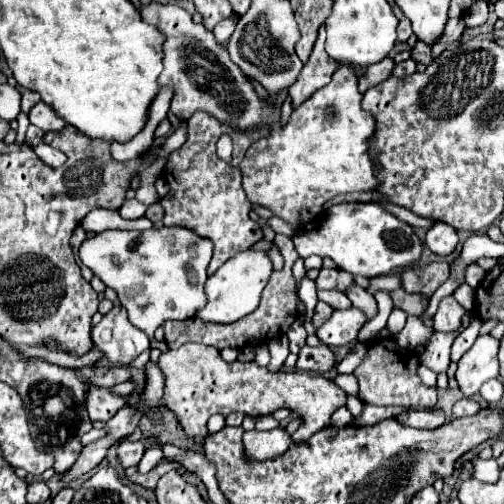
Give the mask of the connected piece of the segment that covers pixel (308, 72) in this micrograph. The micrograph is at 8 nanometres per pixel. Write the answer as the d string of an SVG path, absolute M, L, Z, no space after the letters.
M321 26L317 42L313 46L313 52L311 52L307 64L303 66L303 70L301 70L295 86L291 86L291 90L289 90L293 106L305 102L313 92L317 92L319 88L323 88L325 84L329 84L331 76L335 74L337 68L339 68L339 62L333 60L325 52L325 30Z

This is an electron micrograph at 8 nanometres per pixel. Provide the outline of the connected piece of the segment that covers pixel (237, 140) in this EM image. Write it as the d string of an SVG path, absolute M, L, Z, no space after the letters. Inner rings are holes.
M197 112L191 120L187 120L187 142L179 150L171 152L167 158L163 178L169 184L169 192L159 200L159 204L165 210L163 224L191 228L199 236L205 236L215 244L209 274L213 274L225 260L239 254L241 250L251 248L255 242L263 238L261 226L249 218L251 202L245 196L239 172L239 164L247 152L247 146L263 134L267 134L267 130L241 132L231 126L223 126L219 120L205 112ZM221 134L229 134L233 140L231 170L215 154L215 144Z

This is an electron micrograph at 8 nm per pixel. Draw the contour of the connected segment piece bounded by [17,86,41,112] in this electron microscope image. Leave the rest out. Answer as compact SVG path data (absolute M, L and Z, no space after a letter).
M17 86L17 90L21 92L21 112L29 112L41 100L39 94L35 94L33 90L27 90L23 86Z

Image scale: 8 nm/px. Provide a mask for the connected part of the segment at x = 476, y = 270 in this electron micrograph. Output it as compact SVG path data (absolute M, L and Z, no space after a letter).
M477 262L469 264L467 270L465 270L465 282L467 282L469 286L473 286L473 288L479 286L479 282L483 280L483 276L485 276L485 270L483 270Z

